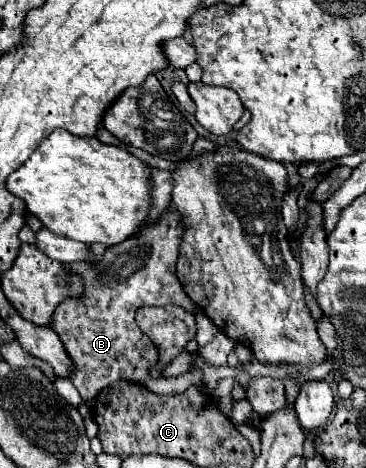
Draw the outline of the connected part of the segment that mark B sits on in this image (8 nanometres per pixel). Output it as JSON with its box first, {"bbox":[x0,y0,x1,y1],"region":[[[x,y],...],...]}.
{"bbox":[50,209,203,401],"region":[[[170,209],[154,227],[146,227],[138,237],[108,247],[96,265],[90,261],[72,263],[72,273],[84,283],[84,293],[80,299],[64,299],[56,307],[50,327],[58,333],[68,357],[72,359],[70,381],[84,401],[94,399],[100,389],[118,379],[144,383],[158,395],[184,393],[190,385],[203,383],[200,371],[153,379],[150,369],[158,363],[158,351],[134,321],[136,311],[144,305],[180,305],[190,313],[196,309],[176,279],[180,239],[180,215]]]}

